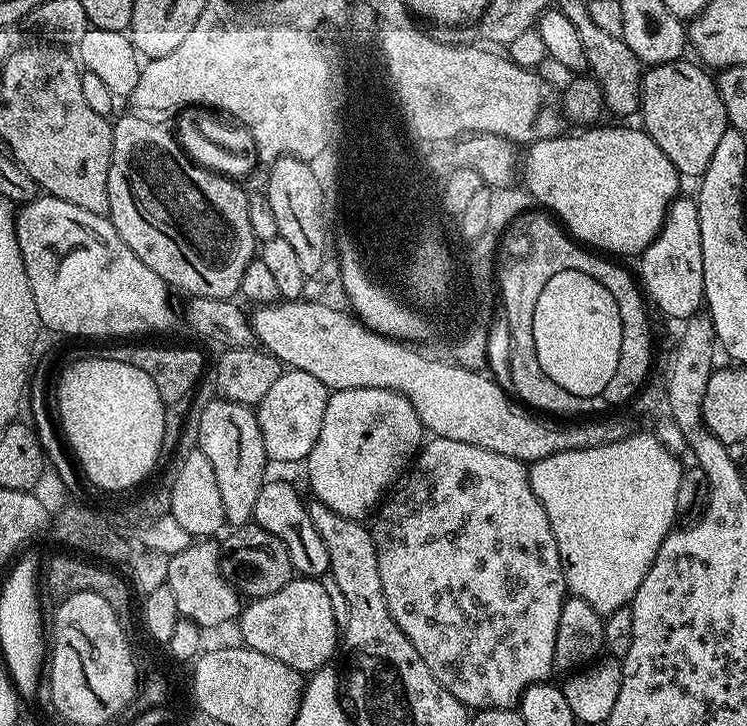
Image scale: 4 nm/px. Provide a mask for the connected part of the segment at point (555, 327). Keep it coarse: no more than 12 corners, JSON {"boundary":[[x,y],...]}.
{"boundary":[[562,270],[534,306],[550,382],[603,396],[622,351],[618,302]]}

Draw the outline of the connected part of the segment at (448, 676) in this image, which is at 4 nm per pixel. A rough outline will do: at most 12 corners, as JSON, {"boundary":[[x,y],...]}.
{"boundary":[[432,438],[370,524],[465,708],[554,672],[564,564],[525,461]]}

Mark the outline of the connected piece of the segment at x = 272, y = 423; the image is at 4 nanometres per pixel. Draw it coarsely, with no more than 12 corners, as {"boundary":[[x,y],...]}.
{"boundary":[[281,371],[254,408],[269,461],[308,459],[330,389]]}

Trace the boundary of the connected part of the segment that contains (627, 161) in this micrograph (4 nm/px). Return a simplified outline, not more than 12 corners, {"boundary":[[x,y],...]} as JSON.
{"boundary":[[647,132],[533,140],[527,195],[581,245],[639,257],[682,177]]}

